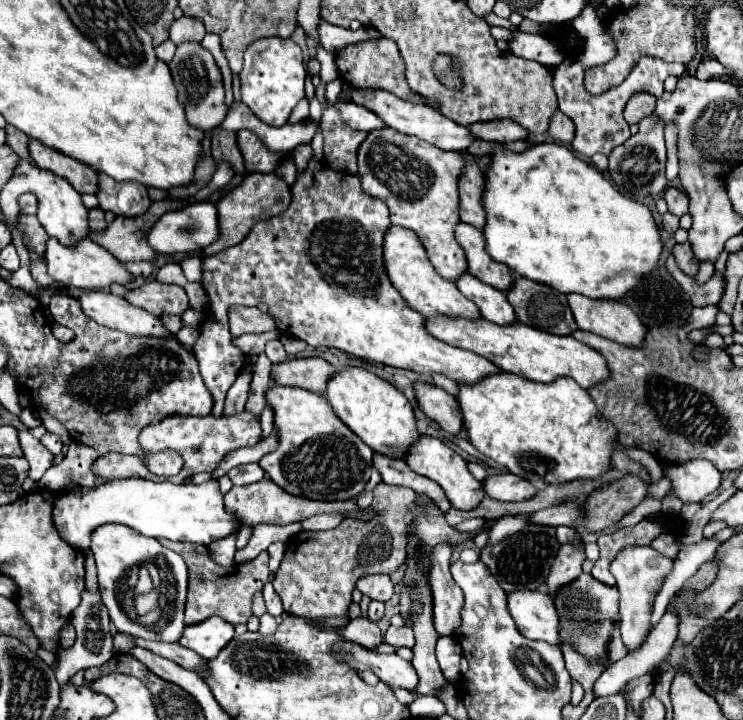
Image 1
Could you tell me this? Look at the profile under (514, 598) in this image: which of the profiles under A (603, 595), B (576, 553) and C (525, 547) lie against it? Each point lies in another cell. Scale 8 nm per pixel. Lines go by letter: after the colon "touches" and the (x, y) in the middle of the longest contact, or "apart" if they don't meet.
A: touches (559, 620)
B: touches (549, 595)
C: touches (526, 589)

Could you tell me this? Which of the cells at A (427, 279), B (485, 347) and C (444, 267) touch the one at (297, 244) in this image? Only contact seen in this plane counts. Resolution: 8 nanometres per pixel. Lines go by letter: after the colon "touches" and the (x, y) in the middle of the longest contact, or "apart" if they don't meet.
A: touches (392, 282)
B: touches (459, 347)
C: touches (374, 197)

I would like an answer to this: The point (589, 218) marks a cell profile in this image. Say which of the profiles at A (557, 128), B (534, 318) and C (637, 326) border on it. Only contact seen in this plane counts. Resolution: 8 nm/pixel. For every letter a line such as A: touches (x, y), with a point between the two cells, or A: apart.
A: touches (562, 144)
B: touches (541, 283)
C: touches (593, 299)

